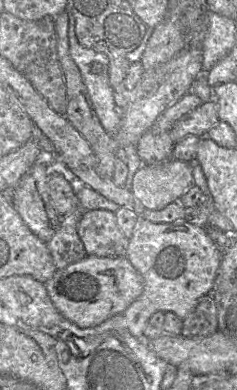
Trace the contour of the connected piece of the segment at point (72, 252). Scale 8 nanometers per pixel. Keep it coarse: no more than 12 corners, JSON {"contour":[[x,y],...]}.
{"contour":[[83,212],[62,217],[46,243],[57,270],[87,256],[77,232]]}

